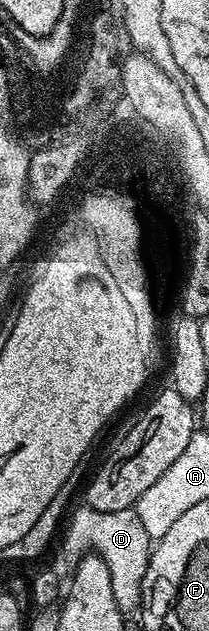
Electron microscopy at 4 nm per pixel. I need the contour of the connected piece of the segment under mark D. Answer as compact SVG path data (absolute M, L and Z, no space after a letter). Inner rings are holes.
M85 504L79 506L64 536L59 566L62 568L68 567L69 564L70 567L76 566L87 554L96 553L108 566L117 607L123 614L130 614L132 611L135 613L141 607L142 582L149 562L152 539L146 534L146 529L133 507L115 512L97 512L91 506Z

